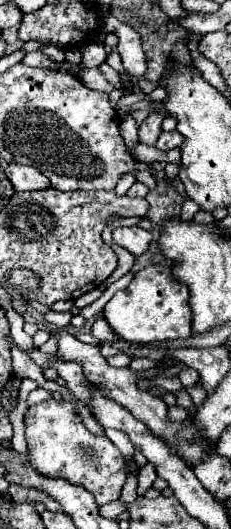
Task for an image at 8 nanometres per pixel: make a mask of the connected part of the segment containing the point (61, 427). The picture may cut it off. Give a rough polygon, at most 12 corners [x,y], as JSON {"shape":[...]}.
{"shape":[[74,403],[26,413],[36,473],[66,479],[98,505],[120,497],[124,455],[84,427]]}

